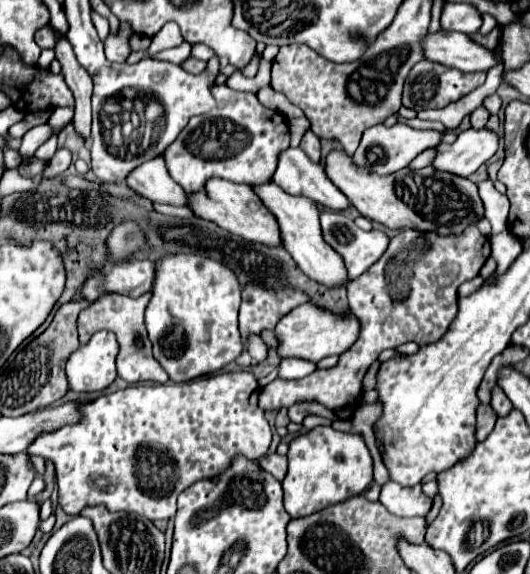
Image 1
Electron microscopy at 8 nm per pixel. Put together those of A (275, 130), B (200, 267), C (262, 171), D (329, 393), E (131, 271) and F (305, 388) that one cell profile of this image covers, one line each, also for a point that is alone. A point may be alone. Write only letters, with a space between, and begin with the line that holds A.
A C
B
D F
E

